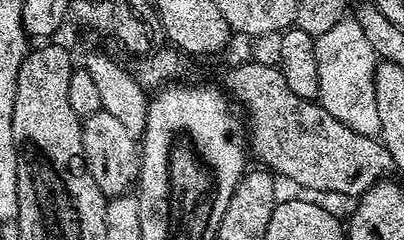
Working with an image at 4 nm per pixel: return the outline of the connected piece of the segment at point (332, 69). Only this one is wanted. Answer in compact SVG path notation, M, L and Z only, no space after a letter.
M346 19L335 23L327 35L316 38L315 59L319 63L319 104L328 113L335 115L339 123L348 129L359 131L367 137L377 137L379 127L378 104L375 103L375 71L379 64L377 53L367 43L363 27L355 19Z

